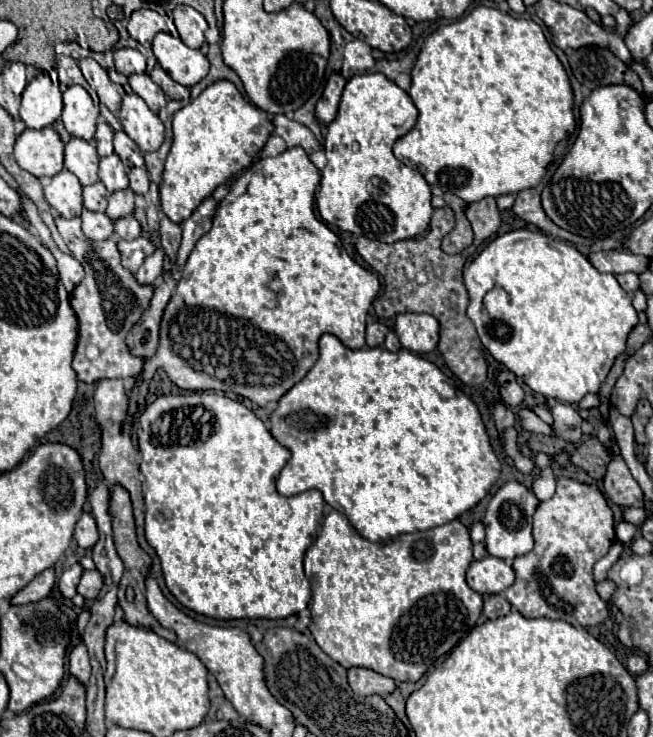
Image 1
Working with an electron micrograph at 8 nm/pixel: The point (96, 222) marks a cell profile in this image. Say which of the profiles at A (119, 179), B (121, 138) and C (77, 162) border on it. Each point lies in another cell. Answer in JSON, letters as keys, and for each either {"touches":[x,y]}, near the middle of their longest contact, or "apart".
{"A":"apart","B":"apart","C":"apart"}

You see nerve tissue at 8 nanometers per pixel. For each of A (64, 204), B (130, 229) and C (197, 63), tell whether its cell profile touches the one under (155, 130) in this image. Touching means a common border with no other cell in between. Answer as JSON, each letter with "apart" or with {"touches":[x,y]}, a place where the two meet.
{"A":"apart","B":"apart","C":"apart"}

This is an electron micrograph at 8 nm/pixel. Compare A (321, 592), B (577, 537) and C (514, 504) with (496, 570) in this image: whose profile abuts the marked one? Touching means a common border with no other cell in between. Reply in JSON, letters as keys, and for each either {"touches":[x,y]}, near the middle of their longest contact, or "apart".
{"A":{"touches":[467,581]},"B":{"touches":[514,577]},"C":{"touches":[499,557]}}

